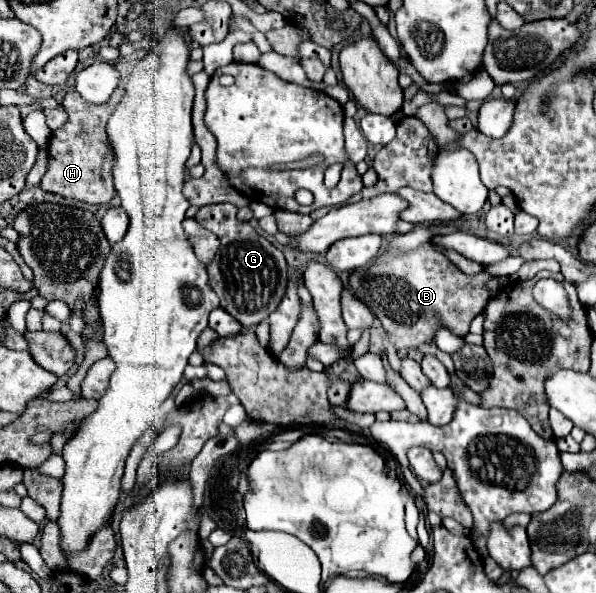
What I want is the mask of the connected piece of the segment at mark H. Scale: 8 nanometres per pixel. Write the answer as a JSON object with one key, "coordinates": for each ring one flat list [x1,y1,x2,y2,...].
{"coordinates":[[121,90,111,96,109,102,101,106,87,104,77,92,67,92,63,98,63,106,69,114,69,120,53,132,47,154,49,168,41,180,41,188,45,192,55,192,65,198,75,198,87,204,107,204,115,196,115,186,111,178,111,146,107,146,107,118,113,114,117,102,121,98]]}

